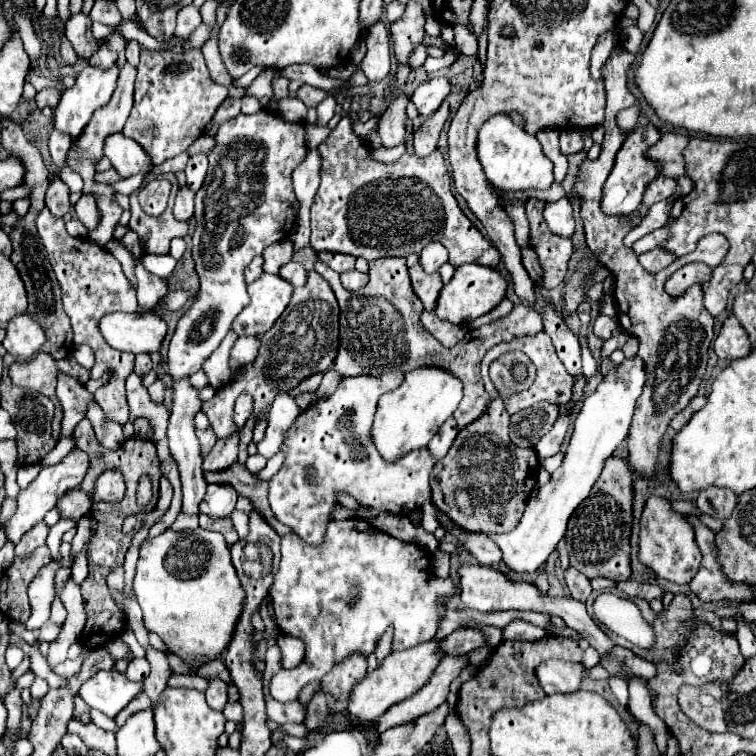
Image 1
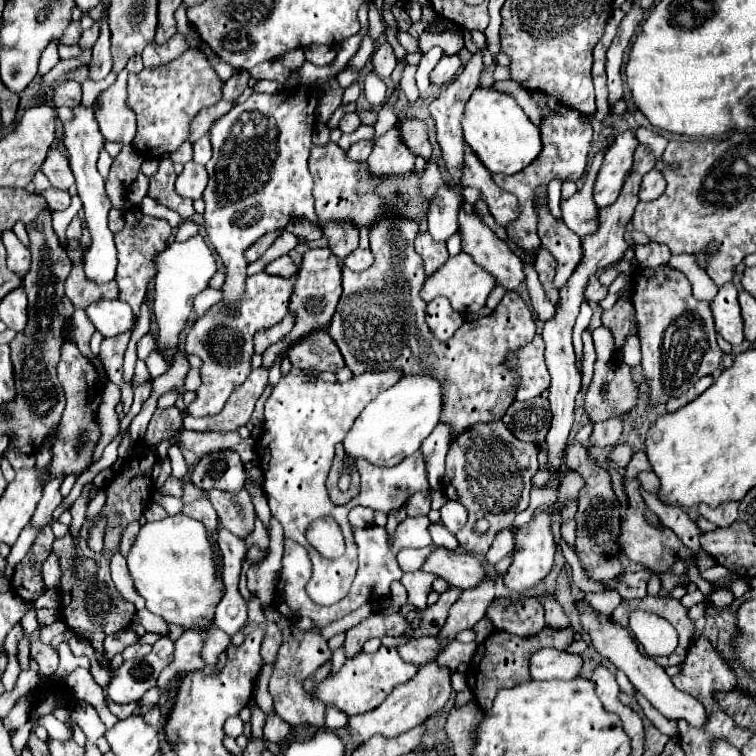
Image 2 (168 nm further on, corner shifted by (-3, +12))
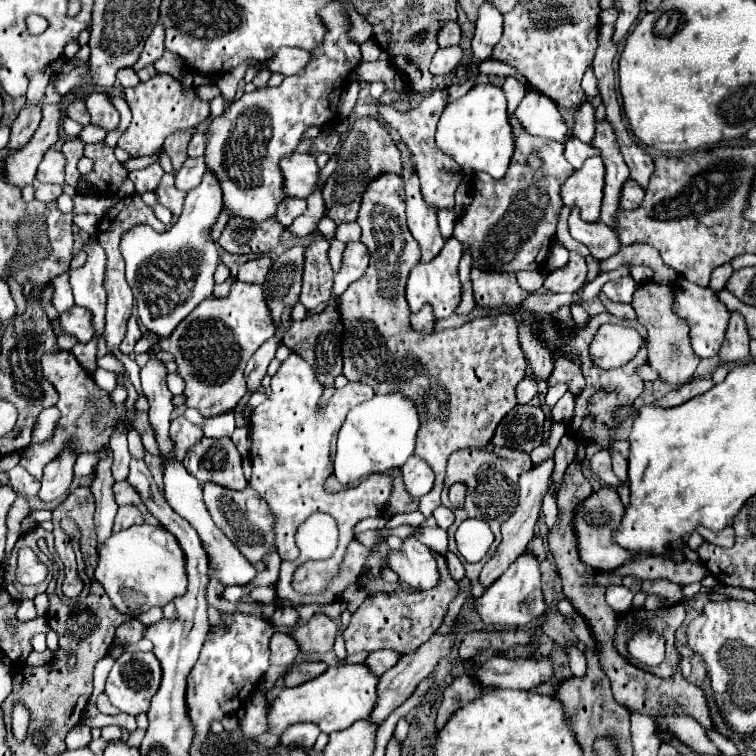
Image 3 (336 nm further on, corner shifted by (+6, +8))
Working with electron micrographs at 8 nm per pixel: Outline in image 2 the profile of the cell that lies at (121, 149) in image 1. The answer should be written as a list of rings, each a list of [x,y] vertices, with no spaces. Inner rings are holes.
[[[123,68],[117,74],[115,84],[109,86],[105,92],[101,92],[99,96],[101,108],[97,110],[97,122],[99,122],[103,138],[107,142],[119,142],[123,146],[133,144],[135,140],[135,114],[125,104],[127,74],[129,72]]]

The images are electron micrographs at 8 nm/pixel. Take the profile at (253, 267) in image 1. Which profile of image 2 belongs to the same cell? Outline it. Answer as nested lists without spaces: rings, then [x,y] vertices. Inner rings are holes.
[[[271,232],[271,234],[267,234],[267,236],[263,236],[261,240],[257,240],[247,252],[245,252],[245,258],[247,258],[247,262],[255,262],[257,258],[261,258],[263,256],[263,252],[273,244],[273,240],[279,236],[281,232]]]

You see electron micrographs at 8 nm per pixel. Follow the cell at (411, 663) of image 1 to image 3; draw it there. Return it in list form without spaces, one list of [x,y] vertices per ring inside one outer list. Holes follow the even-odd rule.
[[[336,664],[330,666],[324,674],[318,678],[294,686],[284,688],[268,708],[268,730],[262,736],[256,736],[254,742],[258,742],[264,748],[278,748],[282,732],[298,722],[314,722],[320,726],[324,734],[332,734],[338,730],[344,730],[352,726],[358,720],[364,720],[370,716],[374,704],[376,704],[376,686],[378,676],[368,672],[364,664]]]

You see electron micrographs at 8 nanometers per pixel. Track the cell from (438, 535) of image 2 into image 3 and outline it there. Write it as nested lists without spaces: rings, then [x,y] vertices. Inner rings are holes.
[[[452,552],[444,554],[444,558],[446,558],[446,564],[448,564],[448,570],[450,570],[452,578],[454,578],[454,580],[458,582],[458,586],[460,586],[462,578],[464,578],[464,566],[462,566],[462,562],[460,562]]]

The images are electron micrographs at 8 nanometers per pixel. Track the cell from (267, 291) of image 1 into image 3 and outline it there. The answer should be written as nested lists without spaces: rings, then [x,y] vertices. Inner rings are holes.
[[[234,282],[228,296],[208,298],[198,304],[196,310],[176,326],[176,332],[158,344],[158,348],[168,350],[176,360],[178,376],[186,382],[186,406],[196,408],[202,416],[216,416],[234,410],[246,394],[246,362],[272,334],[274,324],[262,288],[256,284]]]

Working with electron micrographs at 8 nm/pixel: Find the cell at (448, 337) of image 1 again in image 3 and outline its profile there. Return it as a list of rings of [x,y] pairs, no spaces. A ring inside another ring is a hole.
[[[424,306],[424,310],[420,310],[418,314],[412,314],[410,316],[410,326],[418,332],[424,332],[424,334],[432,334],[432,328],[434,328],[434,316],[432,316],[432,310],[430,306]]]

